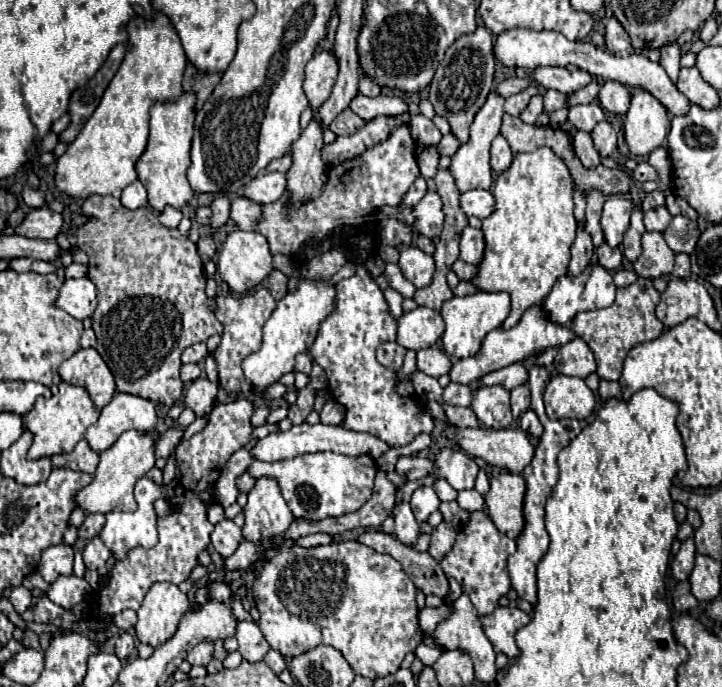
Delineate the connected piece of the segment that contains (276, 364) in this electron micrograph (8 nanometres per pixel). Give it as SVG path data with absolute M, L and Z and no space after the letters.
M300 279L300 289L296 289L296 293L288 293L284 299L278 301L278 307L264 325L262 347L242 361L242 371L246 375L248 385L254 387L254 393L264 393L284 373L294 371L294 357L310 349L318 331L318 323L332 311L334 297L336 289L328 283Z

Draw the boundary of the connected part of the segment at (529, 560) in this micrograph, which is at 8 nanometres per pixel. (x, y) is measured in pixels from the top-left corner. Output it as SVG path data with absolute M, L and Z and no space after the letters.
M532 367L530 369L530 377L528 377L528 385L532 391L532 409L536 411L536 415L540 417L540 423L544 425L544 433L540 437L540 443L536 447L536 455L532 459L532 463L522 471L522 477L526 479L526 497L524 497L524 529L516 539L516 553L512 553L508 557L508 575L512 581L512 587L516 589L518 597L526 599L530 605L536 603L536 565L542 559L542 555L548 549L548 533L544 529L544 505L546 499L550 497L554 485L558 483L558 463L556 457L560 453L560 449L568 447L572 443L572 439L586 427L586 421L578 421L578 419L560 419L560 421L552 421L548 419L548 415L544 413L544 403L542 403L542 393L544 393L544 385L550 379L550 371L546 367Z

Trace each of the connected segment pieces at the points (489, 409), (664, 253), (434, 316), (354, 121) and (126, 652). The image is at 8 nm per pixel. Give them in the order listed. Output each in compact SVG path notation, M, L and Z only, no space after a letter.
M502 385L480 387L470 407L476 413L476 417L484 423L484 427L506 429L514 423L510 411L510 391L506 391Z
M644 233L642 235L642 255L634 263L638 277L656 279L670 275L674 269L674 251L666 245L662 233Z
M416 307L398 319L398 343L406 349L420 351L432 347L444 333L444 319L430 307Z
M344 109L330 125L330 131L336 135L348 135L348 133L356 133L356 129L360 129L360 125L364 125L364 121L352 113L350 109Z
M122 633L120 637L118 637L118 641L116 641L116 657L120 659L120 661L126 661L132 653L134 653L134 639L128 635L128 633Z

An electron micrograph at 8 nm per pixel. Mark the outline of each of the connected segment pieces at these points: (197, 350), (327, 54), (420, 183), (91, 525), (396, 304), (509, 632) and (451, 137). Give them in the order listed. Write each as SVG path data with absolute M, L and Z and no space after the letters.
M194 343L194 345L190 345L190 347L184 349L182 361L184 361L184 363L198 363L198 361L204 359L206 355L208 355L206 343Z
M324 49L308 61L304 93L314 111L328 99L336 77L338 77L338 59L334 57L332 49Z
M416 177L416 181L412 183L412 189L404 195L402 203L414 207L424 197L424 193L426 193L426 181L424 181L424 177Z
M90 513L86 517L86 521L80 525L80 531L78 531L80 539L92 539L92 537L96 537L102 531L104 523L106 523L106 515L104 513Z
M392 287L383 291L384 297L388 303L390 313L394 319L398 319L402 315L402 295L398 291L394 291Z
M496 607L494 613L484 615L480 619L494 651L506 653L510 659L518 657L520 651L514 643L514 633L530 621L530 615L518 607Z
M448 133L448 135L444 135L442 141L438 143L438 153L440 153L440 155L450 155L450 157L452 157L452 155L458 151L458 147L460 147L458 137L456 137L454 133Z

